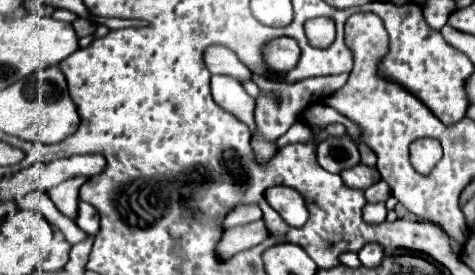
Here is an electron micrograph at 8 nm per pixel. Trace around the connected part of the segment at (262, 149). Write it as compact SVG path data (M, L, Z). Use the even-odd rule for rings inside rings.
M349 73L339 75L320 76L306 78L296 84L286 84L266 75L254 74L254 82L262 90L258 100L256 100L256 124L261 137L252 137L251 146L254 150L256 160L262 164L267 163L276 154L275 141L278 136L282 136L294 122L300 120L300 114L306 106L314 103L319 96L319 100L328 97L339 88L342 88L348 80ZM273 94L277 98L272 98Z

